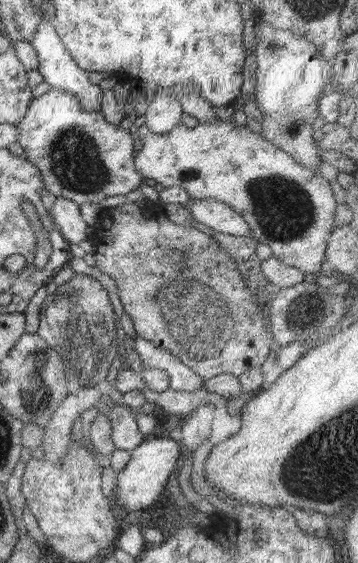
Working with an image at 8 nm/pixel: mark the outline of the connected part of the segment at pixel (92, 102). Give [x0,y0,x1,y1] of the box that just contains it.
[30,18,102,111]

